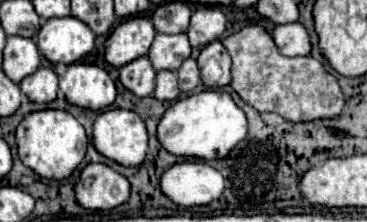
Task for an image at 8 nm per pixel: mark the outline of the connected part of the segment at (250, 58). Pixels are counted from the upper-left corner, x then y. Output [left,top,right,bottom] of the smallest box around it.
[223,24,345,122]

